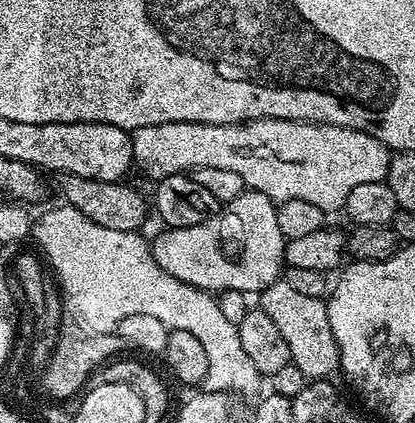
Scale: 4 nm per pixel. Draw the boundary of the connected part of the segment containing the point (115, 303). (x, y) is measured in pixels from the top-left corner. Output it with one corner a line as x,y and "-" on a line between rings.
58,204
52,210
47,210
43,215
36,217
33,222
33,241
40,246
42,257
46,265
55,269
59,277
59,286
63,289
63,302
72,314
74,321
89,334
112,334
125,316
134,314
148,314
157,316
161,324
167,326
168,331
180,330
193,332
197,340
201,340
205,353
209,355
209,372
206,385
215,392
234,392
236,395
247,394
258,382
261,375
257,368
253,368
253,360
245,353
241,345
238,325
219,307
219,302
214,293
199,290
196,286
185,284
169,272
165,272
151,255
148,239
143,239
142,233
133,230
118,230
117,228
103,228
95,224
77,208
66,204

